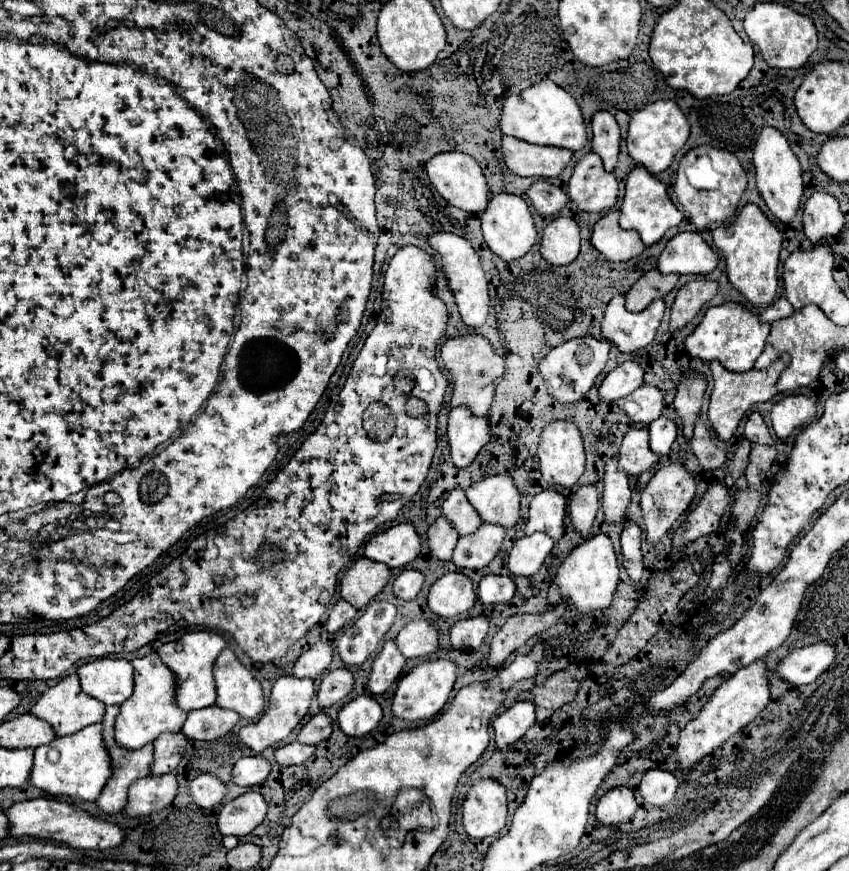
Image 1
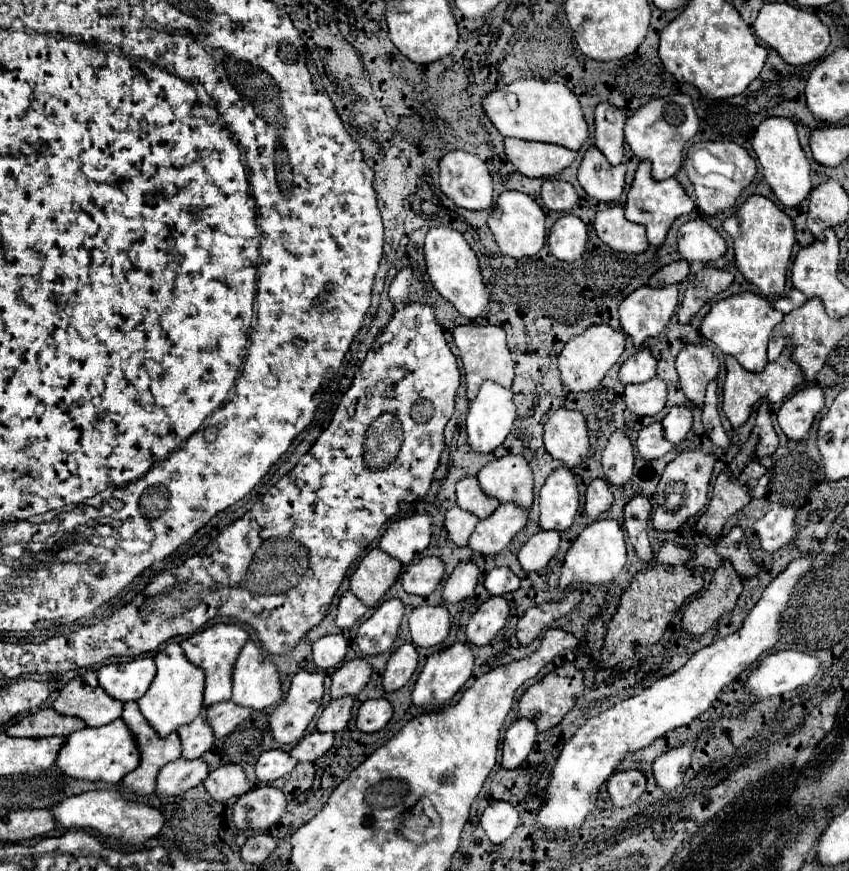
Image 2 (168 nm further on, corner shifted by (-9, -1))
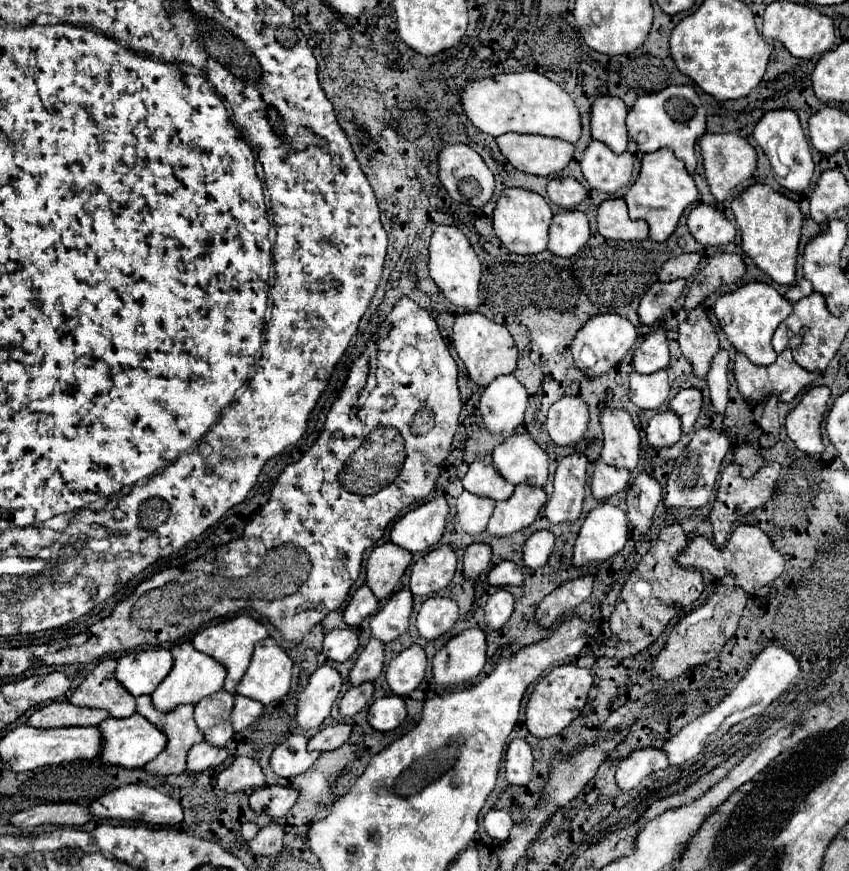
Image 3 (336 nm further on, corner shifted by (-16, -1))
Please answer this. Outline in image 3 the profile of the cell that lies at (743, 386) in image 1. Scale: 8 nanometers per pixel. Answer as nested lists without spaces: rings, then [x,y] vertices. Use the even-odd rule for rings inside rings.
[[[786,347],[786,349],[778,355],[778,361],[772,363],[772,365],[768,365],[768,367],[758,367],[758,365],[750,363],[746,355],[736,353],[734,377],[736,377],[738,391],[740,391],[742,397],[748,399],[748,401],[750,401],[754,395],[764,393],[764,395],[776,395],[776,397],[780,397],[784,403],[790,403],[806,385],[810,385],[810,383],[818,377],[818,373],[806,371],[806,369],[802,369],[800,365],[796,365],[794,359],[792,359],[792,349]]]

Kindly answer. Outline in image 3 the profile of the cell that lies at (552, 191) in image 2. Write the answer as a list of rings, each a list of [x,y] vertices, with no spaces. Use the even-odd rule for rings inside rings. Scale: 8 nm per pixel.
[[[558,177],[548,183],[548,197],[562,209],[574,209],[586,199],[586,189],[574,177]]]

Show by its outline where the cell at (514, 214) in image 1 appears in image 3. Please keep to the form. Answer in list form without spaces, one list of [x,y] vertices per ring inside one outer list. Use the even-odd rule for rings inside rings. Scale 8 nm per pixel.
[[[508,187],[496,201],[496,209],[492,213],[492,223],[498,239],[518,255],[532,255],[540,253],[548,245],[548,227],[550,227],[552,211],[546,199],[534,191],[522,187]]]

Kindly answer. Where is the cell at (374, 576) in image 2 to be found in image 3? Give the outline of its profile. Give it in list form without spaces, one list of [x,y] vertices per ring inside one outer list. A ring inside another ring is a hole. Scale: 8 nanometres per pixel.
[[[384,543],[370,553],[366,565],[366,585],[378,599],[386,599],[394,593],[400,577],[408,569],[412,561],[412,553],[396,547],[394,543]]]

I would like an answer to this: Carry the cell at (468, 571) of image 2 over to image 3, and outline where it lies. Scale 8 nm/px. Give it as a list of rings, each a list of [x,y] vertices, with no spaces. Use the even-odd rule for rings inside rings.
[[[470,543],[464,553],[464,575],[468,579],[478,577],[482,571],[488,569],[492,559],[492,549],[488,543]]]

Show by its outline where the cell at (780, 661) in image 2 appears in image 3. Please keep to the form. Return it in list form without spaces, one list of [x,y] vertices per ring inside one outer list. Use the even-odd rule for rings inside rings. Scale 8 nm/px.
[[[768,645],[764,647],[752,661],[750,667],[746,667],[744,675],[740,677],[740,681],[734,685],[734,689],[714,707],[710,707],[706,713],[702,713],[698,719],[690,721],[688,725],[684,725],[672,739],[668,739],[664,743],[664,751],[668,753],[670,765],[680,765],[688,759],[692,759],[694,755],[698,755],[708,743],[712,743],[714,739],[720,739],[732,725],[754,717],[758,713],[762,713],[780,693],[784,693],[790,683],[794,683],[794,679],[800,673],[800,665],[794,659],[792,653],[784,651],[782,647],[776,645]]]

